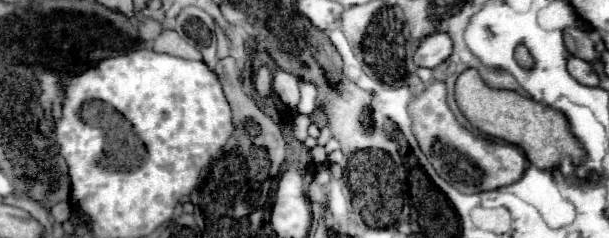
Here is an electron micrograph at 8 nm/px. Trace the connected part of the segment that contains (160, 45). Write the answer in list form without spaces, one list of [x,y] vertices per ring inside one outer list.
[[[164,30],[156,40],[154,40],[154,52],[178,56],[178,58],[188,58],[188,60],[202,60],[202,54],[194,50],[184,38],[180,38],[174,30]]]

